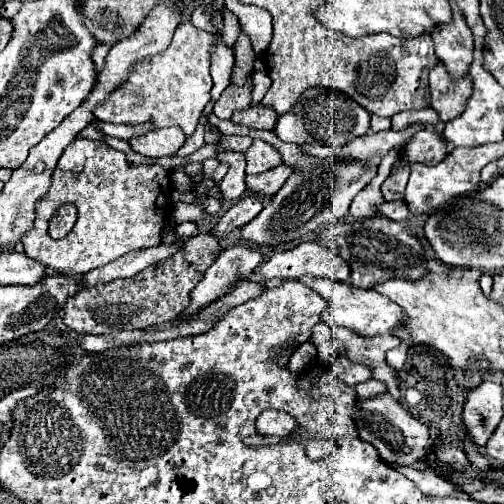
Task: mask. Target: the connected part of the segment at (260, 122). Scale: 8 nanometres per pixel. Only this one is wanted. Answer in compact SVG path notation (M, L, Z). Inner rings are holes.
M256 104L256 106L250 106L246 110L234 112L232 122L240 124L240 126L256 128L256 130L272 130L276 124L276 112L268 106Z

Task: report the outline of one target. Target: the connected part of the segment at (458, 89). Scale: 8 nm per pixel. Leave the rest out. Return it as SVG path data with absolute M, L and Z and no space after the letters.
M442 62L430 70L430 106L438 112L442 122L460 116L466 110L470 94L472 94L470 76L454 80Z

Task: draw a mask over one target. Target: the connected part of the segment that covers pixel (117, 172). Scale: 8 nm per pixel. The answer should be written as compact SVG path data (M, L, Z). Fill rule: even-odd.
M76 140L72 142L64 154L58 160L58 166L52 172L52 186L48 194L38 202L36 206L36 218L34 226L22 236L24 254L46 268L54 268L60 274L68 276L80 276L94 268L100 268L108 262L114 262L116 258L124 256L126 252L158 246L162 242L160 230L168 218L170 212L170 182L168 182L168 170L164 170L160 164L142 164L138 168L130 168L126 164L126 154L112 150L102 140ZM62 204L76 204L78 208L78 220L72 228L72 232L62 240L52 240L48 236L48 222L56 214L56 210Z

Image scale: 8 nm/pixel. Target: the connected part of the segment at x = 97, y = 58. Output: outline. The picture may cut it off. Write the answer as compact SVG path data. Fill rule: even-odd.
M96 44L96 46L94 46L94 50L92 50L92 60L94 60L94 64L96 64L96 74L102 72L104 60L106 60L110 48L112 48L112 44Z

